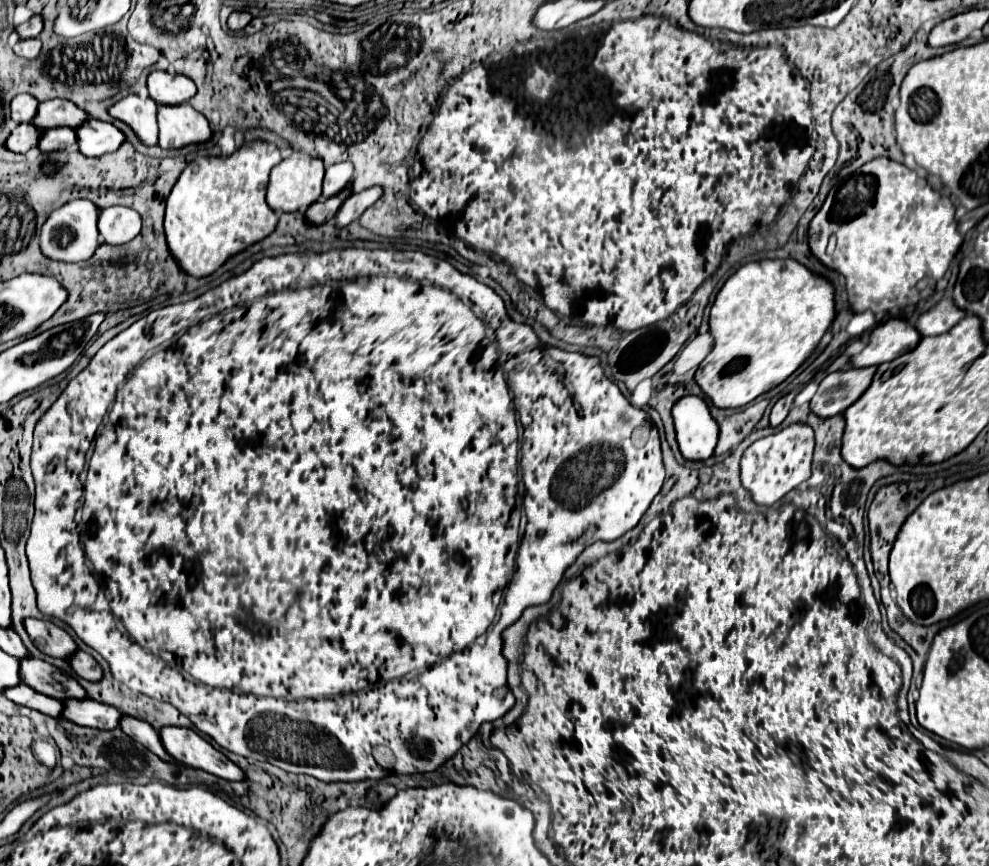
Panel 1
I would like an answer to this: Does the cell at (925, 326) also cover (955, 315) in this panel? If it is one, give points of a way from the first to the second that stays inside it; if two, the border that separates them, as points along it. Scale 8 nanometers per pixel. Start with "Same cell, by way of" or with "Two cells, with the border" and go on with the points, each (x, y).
Same cell, by way of (931, 327), (939, 318)

